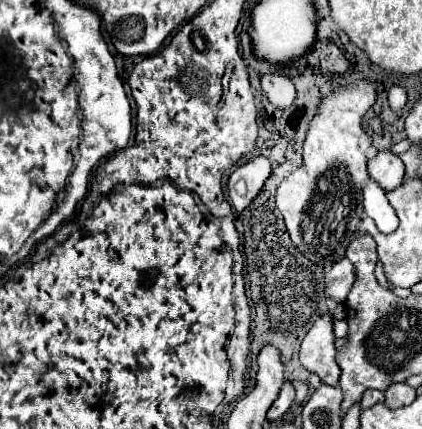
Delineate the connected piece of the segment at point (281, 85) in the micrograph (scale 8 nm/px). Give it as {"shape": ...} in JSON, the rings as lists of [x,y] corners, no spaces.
{"shape":[[[277,71],[263,75],[261,87],[263,87],[265,95],[269,97],[269,101],[279,109],[285,109],[295,101],[295,85],[291,83],[289,77],[285,77]]]}

